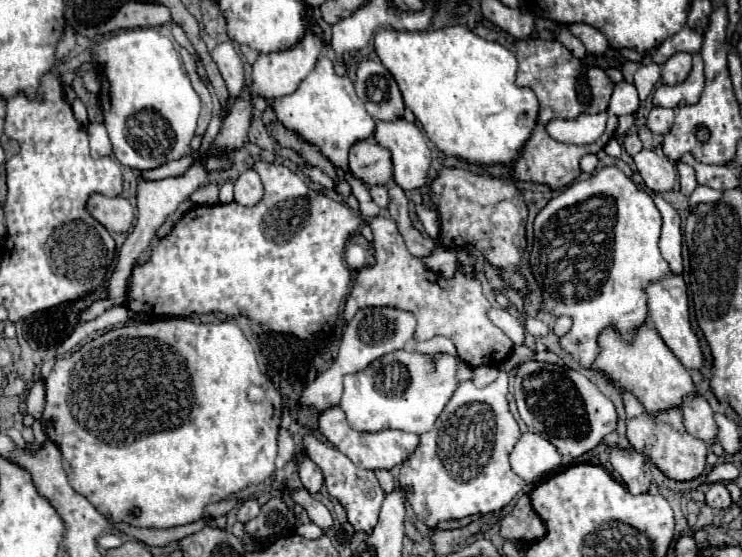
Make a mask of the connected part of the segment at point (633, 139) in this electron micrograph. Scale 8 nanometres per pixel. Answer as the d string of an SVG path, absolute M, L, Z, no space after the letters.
M628 133L628 135L624 135L624 149L628 151L628 155L634 155L634 153L638 153L640 149L642 149L642 143L640 143L640 139L638 139L638 135L636 133Z

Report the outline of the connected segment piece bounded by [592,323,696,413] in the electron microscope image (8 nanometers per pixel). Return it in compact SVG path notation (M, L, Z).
M642 323L634 331L634 337L630 341L622 339L622 335L616 329L606 327L598 337L598 345L600 353L592 367L600 371L606 379L612 379L616 387L634 393L642 401L648 413L658 413L662 409L678 407L684 395L696 391L688 375L688 369L676 359L676 355L666 347L658 331L648 323Z

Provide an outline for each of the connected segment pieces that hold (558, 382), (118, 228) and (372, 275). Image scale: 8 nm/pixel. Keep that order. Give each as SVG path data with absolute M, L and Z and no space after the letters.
M528 361L518 367L514 399L532 433L546 437L564 457L580 457L616 429L616 409L582 373L550 363Z
M92 193L88 199L88 211L110 233L124 233L132 227L134 209L126 197L106 197Z
M374 217L370 219L370 227L374 233L374 257L376 263L372 267L364 267L356 273L352 291L346 299L344 319L352 319L354 313L362 307L396 307L414 313L418 327L414 333L416 341L428 341L436 335L444 335L452 339L456 345L458 357L472 367L478 365L496 365L498 355L500 363L512 351L512 339L498 329L488 317L486 311L490 303L486 301L480 281L462 275L456 271L454 279L448 281L442 275L430 271L422 261L410 255L406 243L392 219Z

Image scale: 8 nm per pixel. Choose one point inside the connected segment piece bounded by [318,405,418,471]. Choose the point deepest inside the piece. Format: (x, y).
(382, 450)

